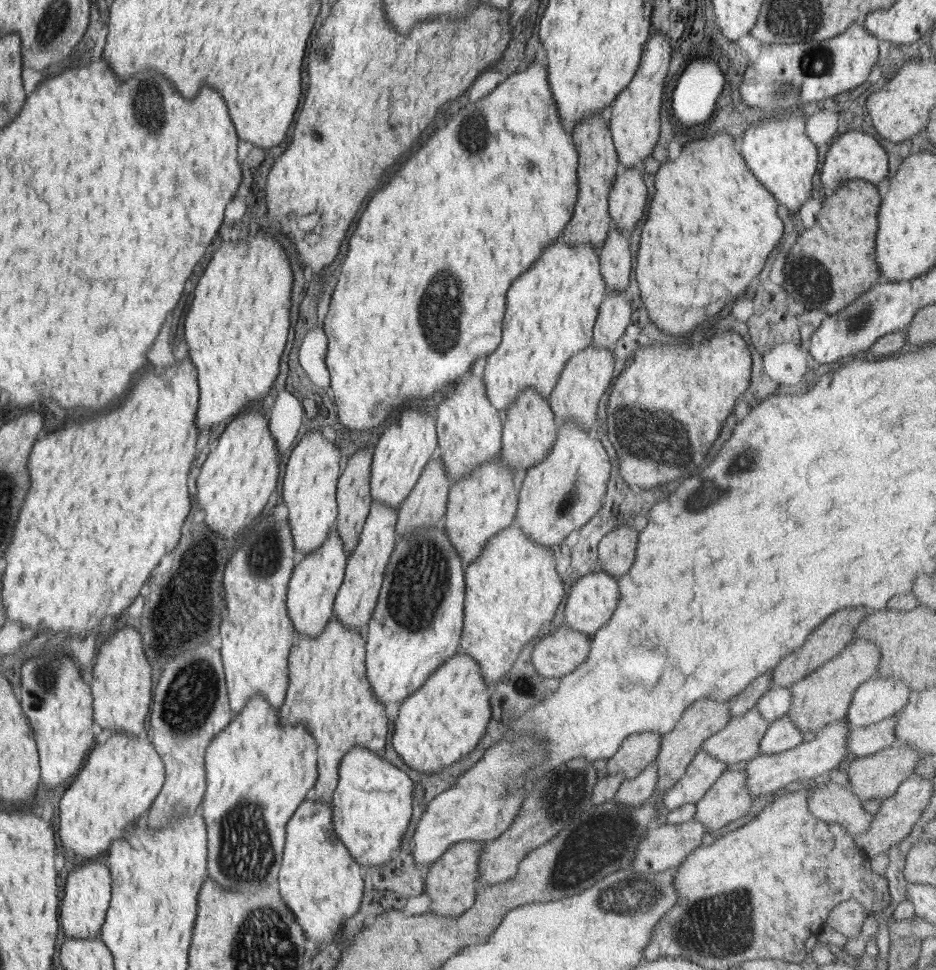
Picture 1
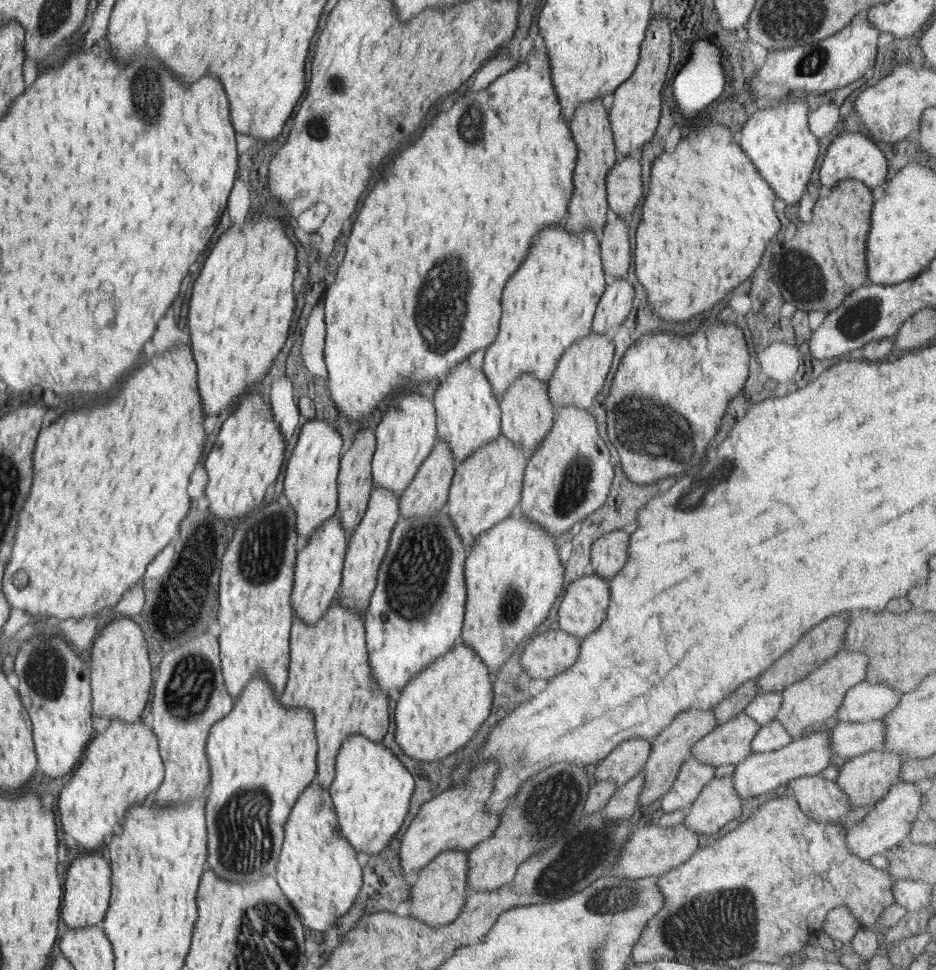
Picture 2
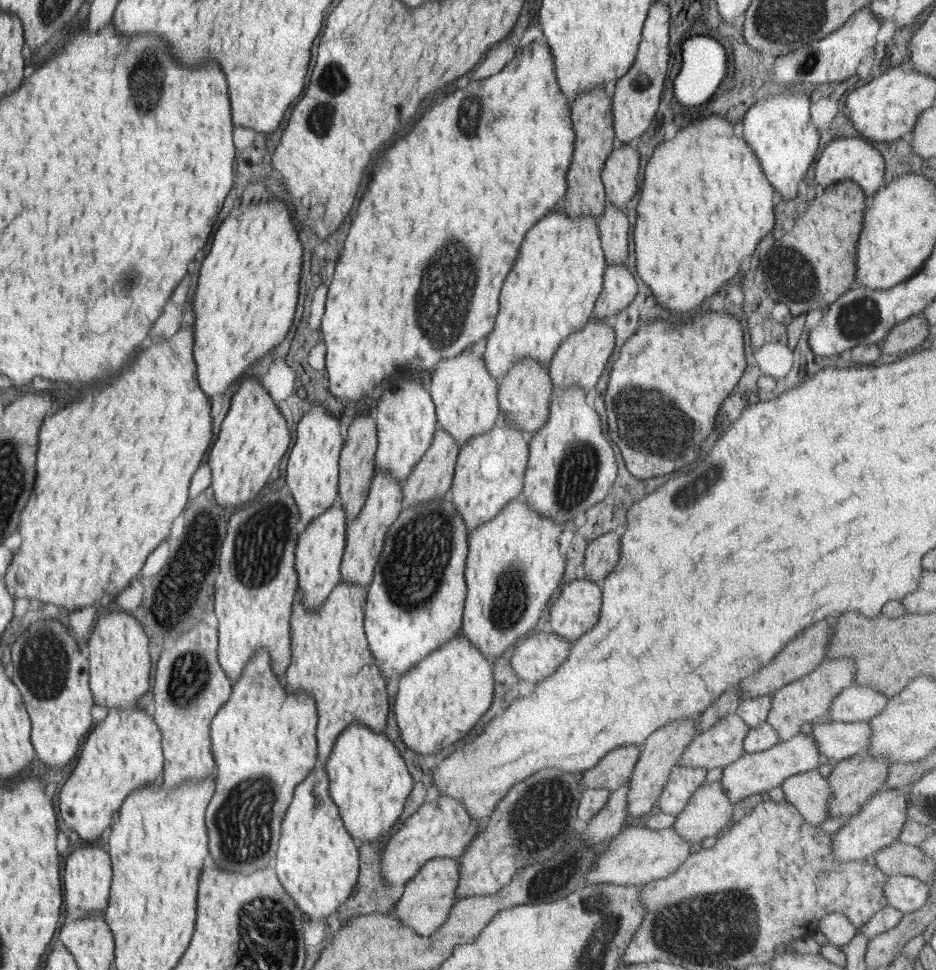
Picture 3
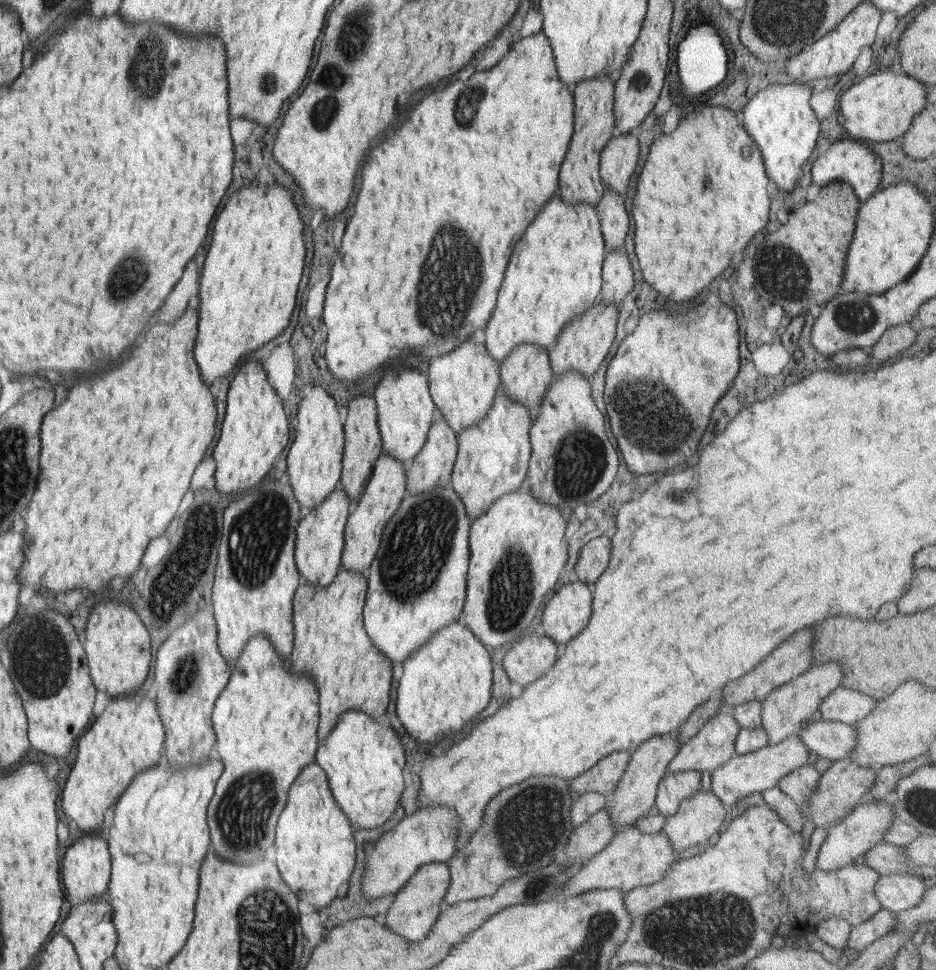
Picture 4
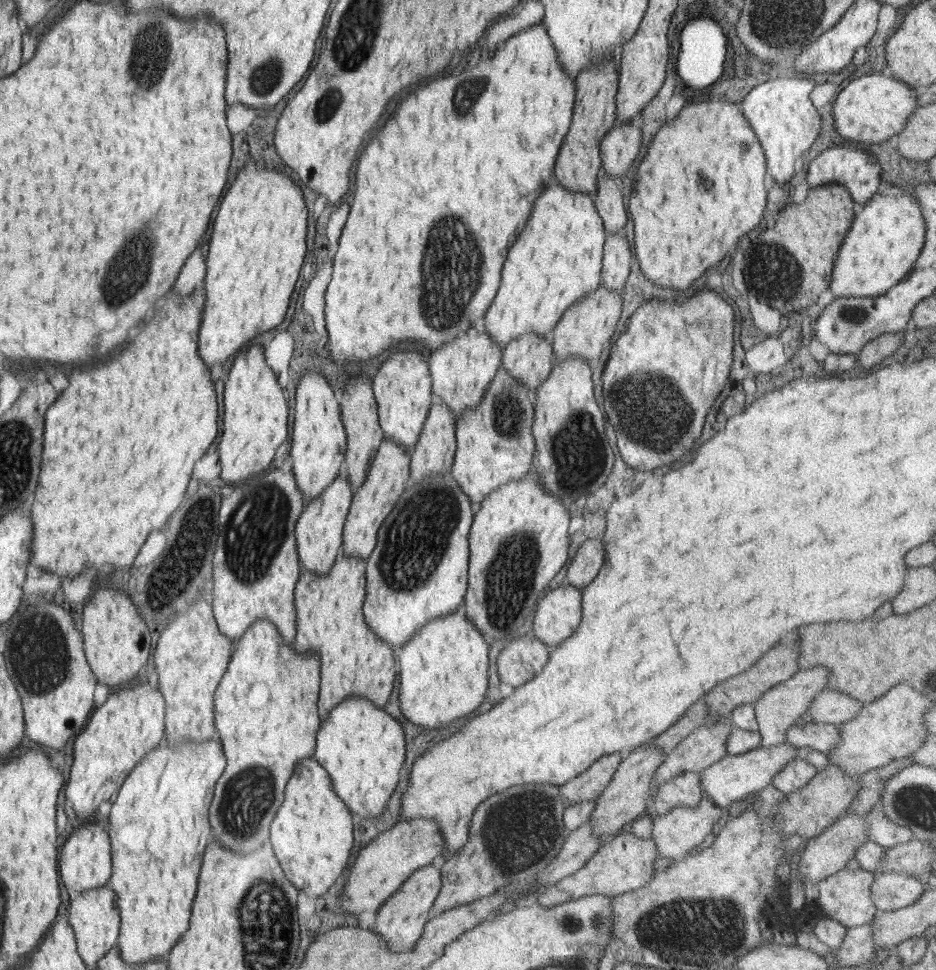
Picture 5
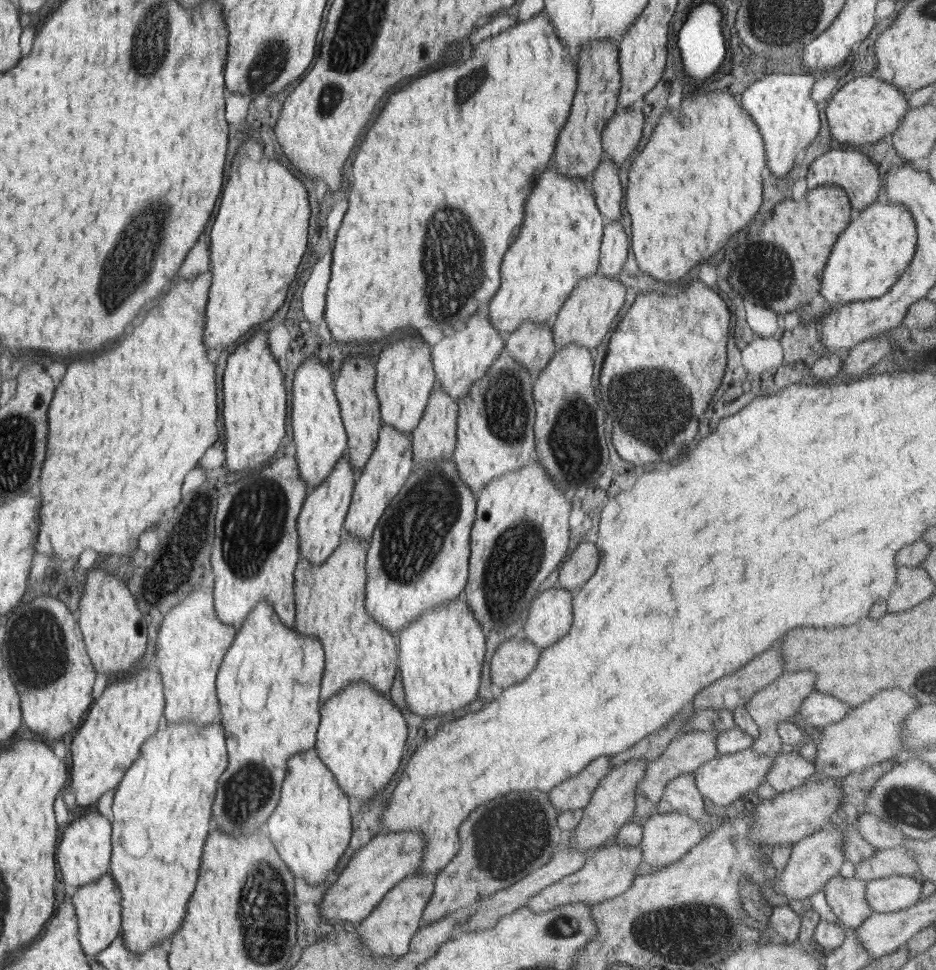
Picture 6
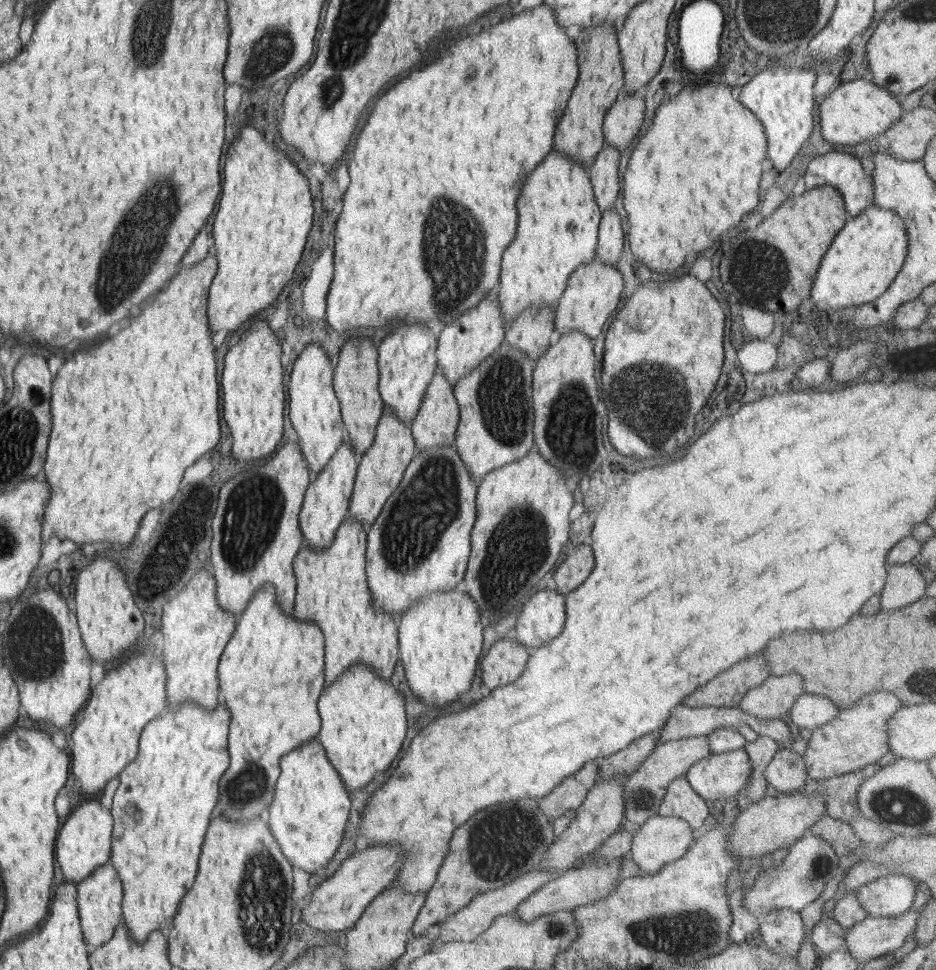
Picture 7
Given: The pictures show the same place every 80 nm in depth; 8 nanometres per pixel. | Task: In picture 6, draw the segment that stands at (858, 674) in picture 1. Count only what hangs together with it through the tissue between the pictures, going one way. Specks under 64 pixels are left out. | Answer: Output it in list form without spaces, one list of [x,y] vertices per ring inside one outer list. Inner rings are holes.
[[[796,671],[795,673],[784,673],[774,682],[765,686],[754,694],[748,703],[744,704],[748,714],[759,729],[759,738],[752,743],[751,750],[760,755],[776,755],[781,752],[782,740],[778,736],[778,724],[788,722],[794,714],[800,711],[802,702],[814,690],[816,673],[814,671]]]

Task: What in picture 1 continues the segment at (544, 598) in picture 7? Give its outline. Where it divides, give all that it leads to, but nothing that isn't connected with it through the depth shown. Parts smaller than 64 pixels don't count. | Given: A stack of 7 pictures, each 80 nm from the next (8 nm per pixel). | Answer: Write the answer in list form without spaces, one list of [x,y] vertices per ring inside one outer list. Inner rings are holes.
[[[606,571],[588,573],[572,585],[565,609],[568,627],[593,636],[618,608],[618,577]]]

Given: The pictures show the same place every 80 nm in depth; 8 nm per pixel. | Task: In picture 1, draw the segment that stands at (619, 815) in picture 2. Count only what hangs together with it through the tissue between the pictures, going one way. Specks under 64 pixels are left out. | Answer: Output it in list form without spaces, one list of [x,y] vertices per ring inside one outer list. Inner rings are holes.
[[[651,763],[639,776],[625,780],[615,794],[615,800],[622,806],[636,806],[653,800],[656,795],[656,767]]]

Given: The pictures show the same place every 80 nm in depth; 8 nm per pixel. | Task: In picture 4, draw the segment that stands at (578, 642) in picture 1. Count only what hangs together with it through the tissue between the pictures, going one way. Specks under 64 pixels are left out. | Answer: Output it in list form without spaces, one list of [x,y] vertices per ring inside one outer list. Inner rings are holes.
[[[536,632],[521,636],[504,655],[503,665],[512,682],[525,687],[544,676],[556,662],[561,646]]]

